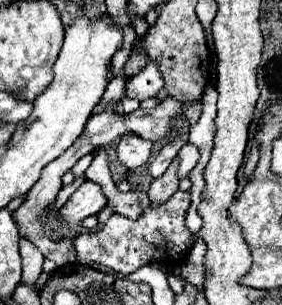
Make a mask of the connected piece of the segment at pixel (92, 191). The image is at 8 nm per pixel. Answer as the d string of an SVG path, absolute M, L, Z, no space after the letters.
M85 181L65 203L65 227L61 227L61 233L57 233L57 237L67 235L71 231L71 227L77 227L83 223L85 217L89 215L97 215L103 207L105 207L107 199L101 191L99 183L93 181Z

